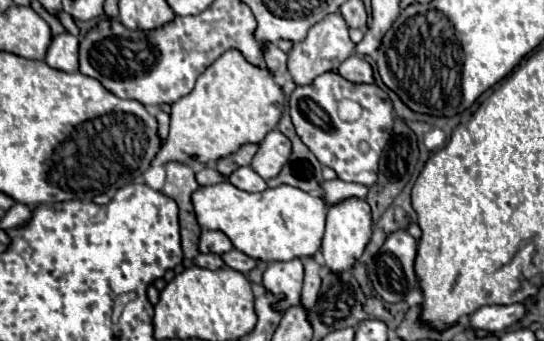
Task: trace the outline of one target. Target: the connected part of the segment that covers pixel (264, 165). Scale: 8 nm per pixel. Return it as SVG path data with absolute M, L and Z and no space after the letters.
M273 129L261 141L251 167L267 181L281 173L283 165L289 161L289 155L291 155L291 139L285 137L279 129Z

